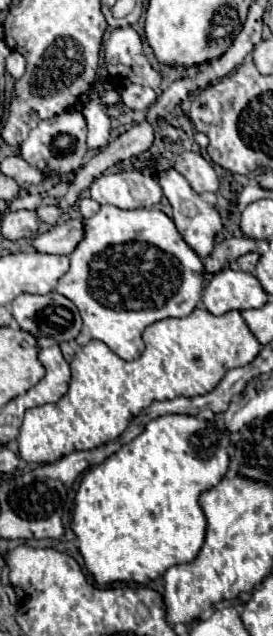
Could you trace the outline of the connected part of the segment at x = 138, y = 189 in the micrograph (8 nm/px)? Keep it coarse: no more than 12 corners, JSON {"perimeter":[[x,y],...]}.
{"perimeter":[[141,172],[101,174],[91,198],[121,210],[153,208],[163,190]]}

